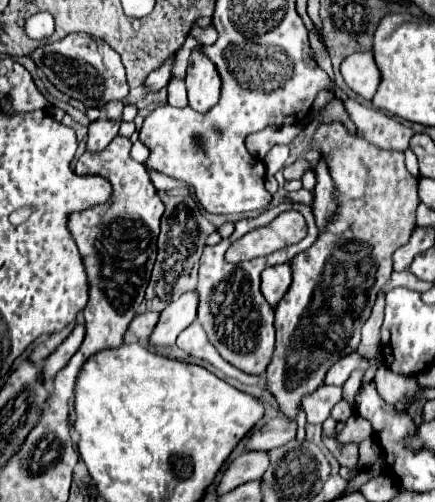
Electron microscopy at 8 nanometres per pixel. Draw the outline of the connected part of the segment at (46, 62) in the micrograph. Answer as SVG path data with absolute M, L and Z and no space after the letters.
M69 34L59 42L43 44L29 54L39 70L45 72L49 82L73 100L83 102L87 108L103 108L111 100L125 100L129 84L125 80L125 66L121 56L103 40L89 34Z

